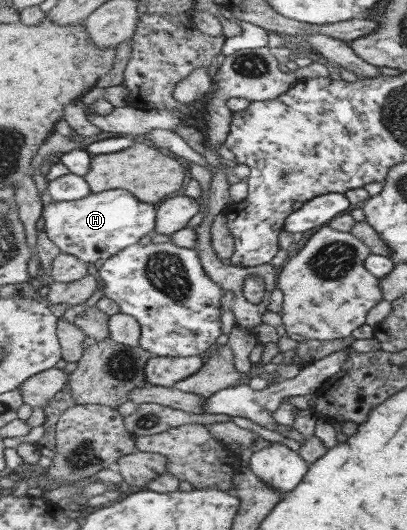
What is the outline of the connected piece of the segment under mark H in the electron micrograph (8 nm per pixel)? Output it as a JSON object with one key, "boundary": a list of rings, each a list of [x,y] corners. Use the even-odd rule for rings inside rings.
{"boundary":[[[124,189],[107,190],[101,193],[92,193],[86,198],[70,201],[52,201],[43,207],[42,218],[44,228],[48,237],[60,247],[62,253],[76,255],[84,262],[96,262],[102,258],[104,261],[120,253],[124,248],[128,248],[142,240],[146,234],[150,234],[156,228],[156,206],[152,203],[144,202],[132,192]]]}

